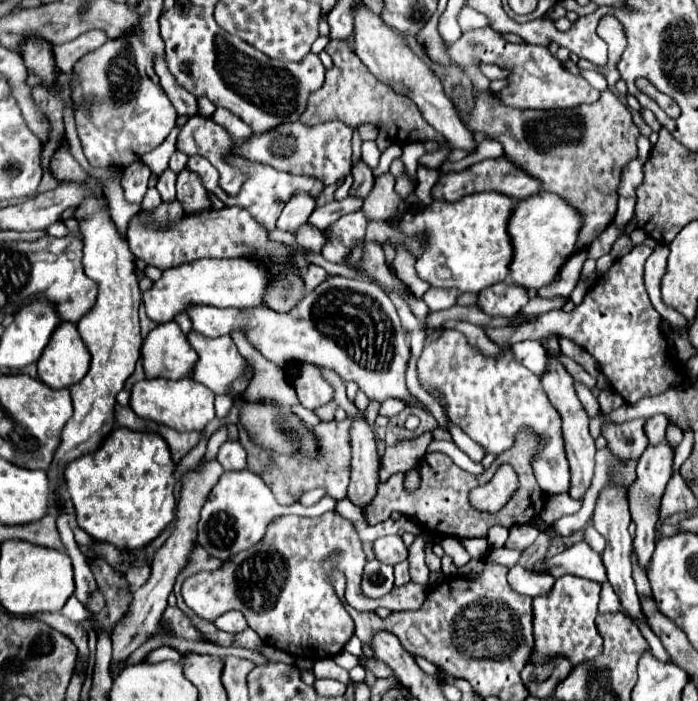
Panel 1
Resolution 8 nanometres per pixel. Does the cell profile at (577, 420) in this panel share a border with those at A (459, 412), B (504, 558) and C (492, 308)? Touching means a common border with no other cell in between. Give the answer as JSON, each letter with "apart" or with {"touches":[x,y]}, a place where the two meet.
{"A":{"touches":[561,431]},"B":"apart","C":"apart"}

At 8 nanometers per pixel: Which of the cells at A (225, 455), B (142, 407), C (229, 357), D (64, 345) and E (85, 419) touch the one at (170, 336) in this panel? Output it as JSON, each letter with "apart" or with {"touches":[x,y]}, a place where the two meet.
{"A":"apart","B":{"touches":[169,378]},"C":{"touches":[196,354]},"D":"apart","E":{"touches":[140,349]}}

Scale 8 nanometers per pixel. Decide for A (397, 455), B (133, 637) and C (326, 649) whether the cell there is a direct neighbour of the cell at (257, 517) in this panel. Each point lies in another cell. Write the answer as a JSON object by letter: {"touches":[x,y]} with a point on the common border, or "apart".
{"A":"apart","B":{"touches":[204,503]},"C":{"touches":[270,523]}}

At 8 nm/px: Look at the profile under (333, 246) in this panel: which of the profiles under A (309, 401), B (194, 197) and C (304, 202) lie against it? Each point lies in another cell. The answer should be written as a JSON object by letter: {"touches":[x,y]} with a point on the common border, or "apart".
{"A":"apart","B":"apart","C":"apart"}

